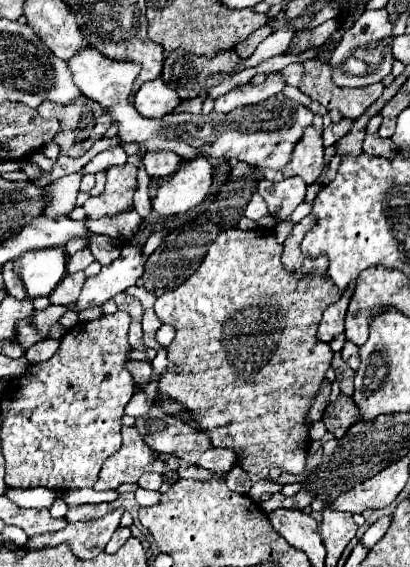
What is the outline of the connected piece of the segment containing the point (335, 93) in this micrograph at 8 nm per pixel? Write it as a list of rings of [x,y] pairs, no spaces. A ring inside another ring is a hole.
[[[306,60],[304,76],[300,80],[298,90],[318,100],[326,110],[338,108],[344,118],[356,120],[364,114],[364,110],[378,100],[384,86],[372,84],[366,88],[340,88],[332,81],[332,70],[326,62],[320,60]]]

